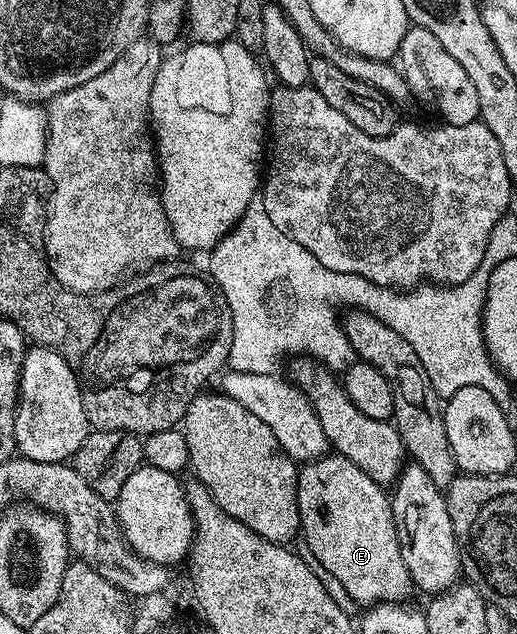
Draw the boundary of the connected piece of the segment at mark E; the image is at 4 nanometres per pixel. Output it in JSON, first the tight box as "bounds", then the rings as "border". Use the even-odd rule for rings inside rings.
{"bounds":[298,452,415,608],"border":[[[330,452],[321,458],[314,459],[313,462],[305,463],[298,471],[298,511],[300,512],[300,524],[302,525],[300,534],[303,539],[306,537],[306,546],[310,549],[309,557],[320,560],[320,564],[324,564],[327,572],[336,576],[336,580],[340,580],[340,584],[348,591],[348,596],[352,596],[352,600],[358,603],[359,607],[369,608],[377,606],[379,602],[405,603],[409,599],[406,597],[409,596],[410,590],[415,589],[415,585],[410,578],[408,564],[404,564],[404,556],[400,554],[400,540],[396,532],[396,524],[392,516],[387,491],[383,487],[377,486],[368,476],[364,476],[364,472],[360,472],[360,468],[356,468],[356,464],[352,464],[352,460],[342,457],[337,452]]]}

